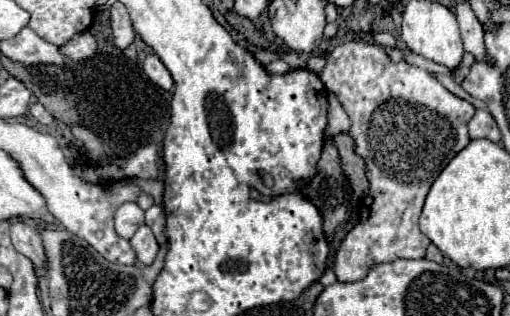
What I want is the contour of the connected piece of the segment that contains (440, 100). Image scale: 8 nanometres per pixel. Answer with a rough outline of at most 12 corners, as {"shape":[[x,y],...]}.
{"shape":[[352,39],[320,79],[352,119],[368,215],[336,279],[422,259],[426,193],[470,143],[468,101]]}

